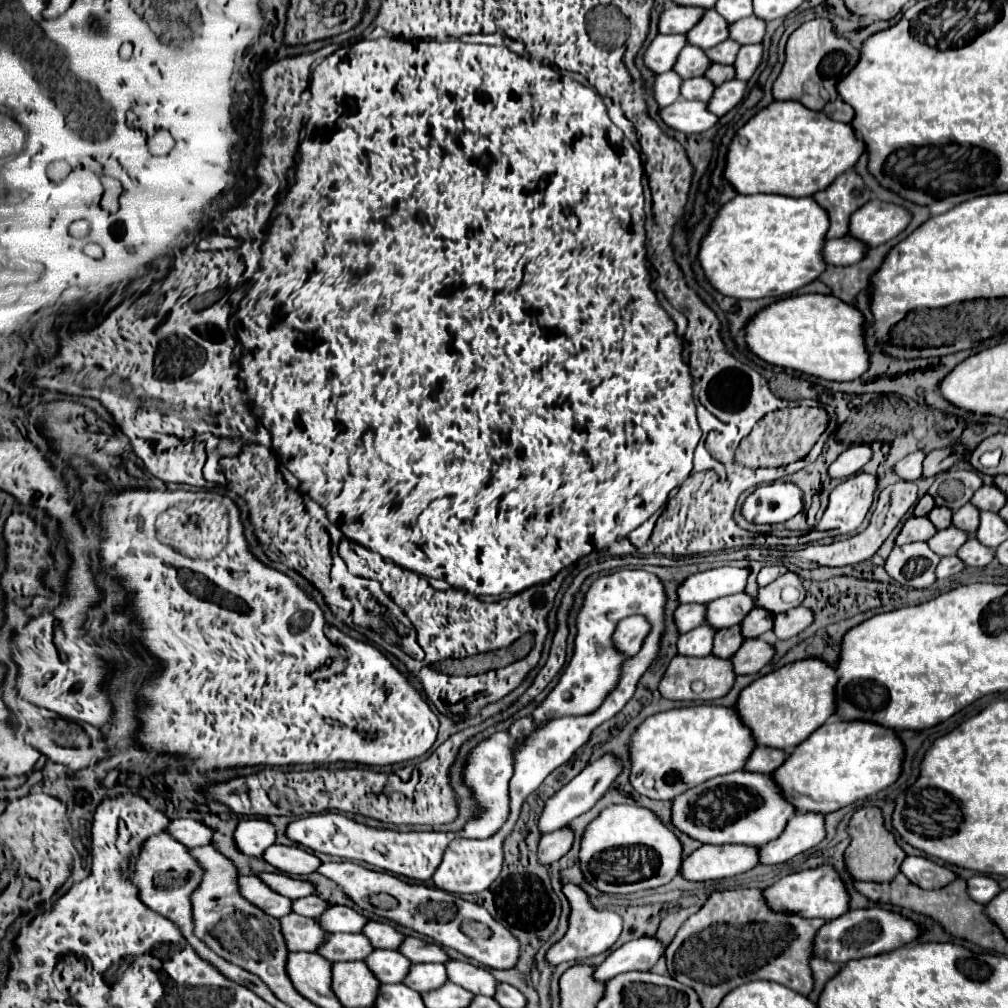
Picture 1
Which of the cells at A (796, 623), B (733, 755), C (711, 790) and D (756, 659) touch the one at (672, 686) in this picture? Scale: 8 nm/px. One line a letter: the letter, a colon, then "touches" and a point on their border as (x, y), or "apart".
A: apart
B: touches (697, 701)
C: apart
D: touches (731, 667)

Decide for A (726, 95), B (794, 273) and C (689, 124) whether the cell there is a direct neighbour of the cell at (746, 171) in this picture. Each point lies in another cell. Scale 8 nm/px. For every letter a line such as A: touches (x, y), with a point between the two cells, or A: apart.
A: apart
B: touches (776, 193)
C: apart

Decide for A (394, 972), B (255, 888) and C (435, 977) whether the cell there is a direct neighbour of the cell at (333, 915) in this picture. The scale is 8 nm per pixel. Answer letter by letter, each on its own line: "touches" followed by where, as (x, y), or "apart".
A: apart
B: apart
C: apart

